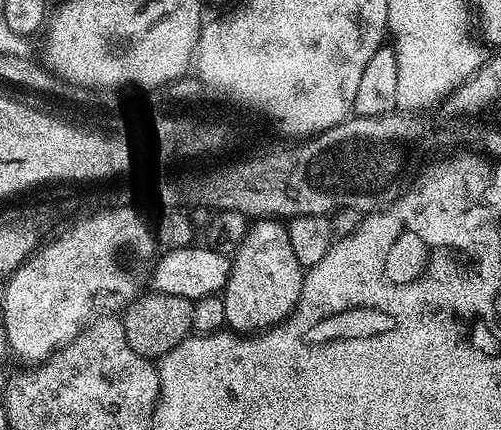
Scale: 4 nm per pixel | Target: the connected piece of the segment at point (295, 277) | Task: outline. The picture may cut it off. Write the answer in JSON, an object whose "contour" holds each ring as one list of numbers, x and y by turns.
{"contour":[[280,220,259,221,235,251,232,274,222,291,227,329,241,336,256,336,287,321,302,296,305,273,294,256,287,225]]}

